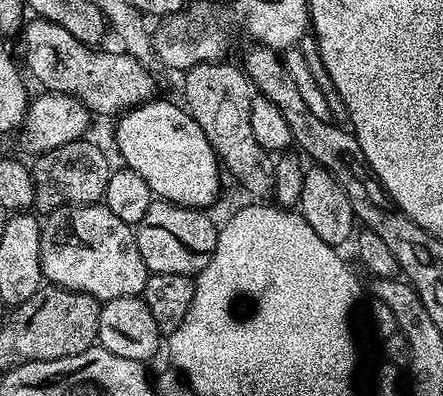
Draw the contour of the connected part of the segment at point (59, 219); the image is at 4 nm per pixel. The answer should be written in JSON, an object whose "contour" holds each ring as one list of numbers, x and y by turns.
{"contour":[[65,203,46,214,39,231,44,278,52,286,87,293,100,303,142,294,149,274,137,251,134,228,121,223,106,205,91,204,95,203]]}

